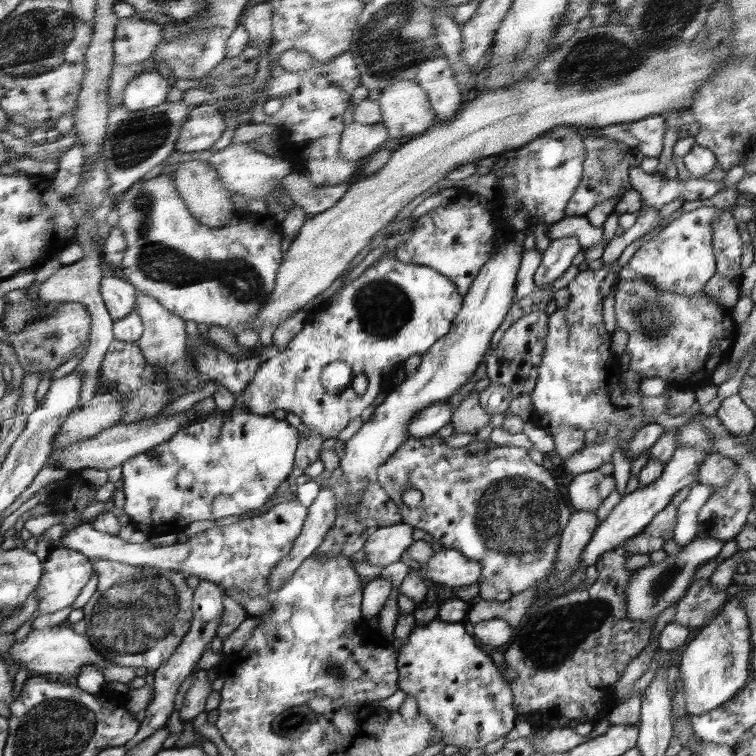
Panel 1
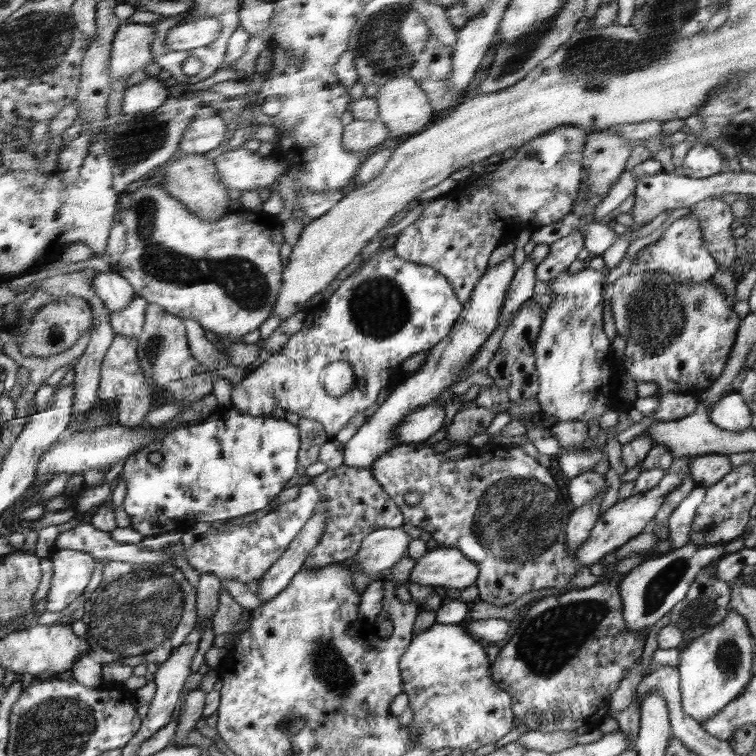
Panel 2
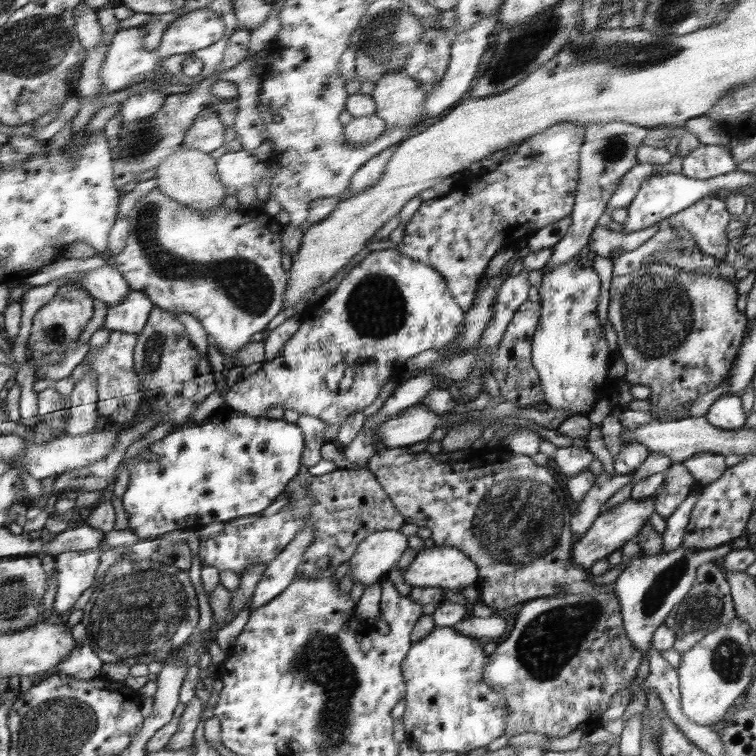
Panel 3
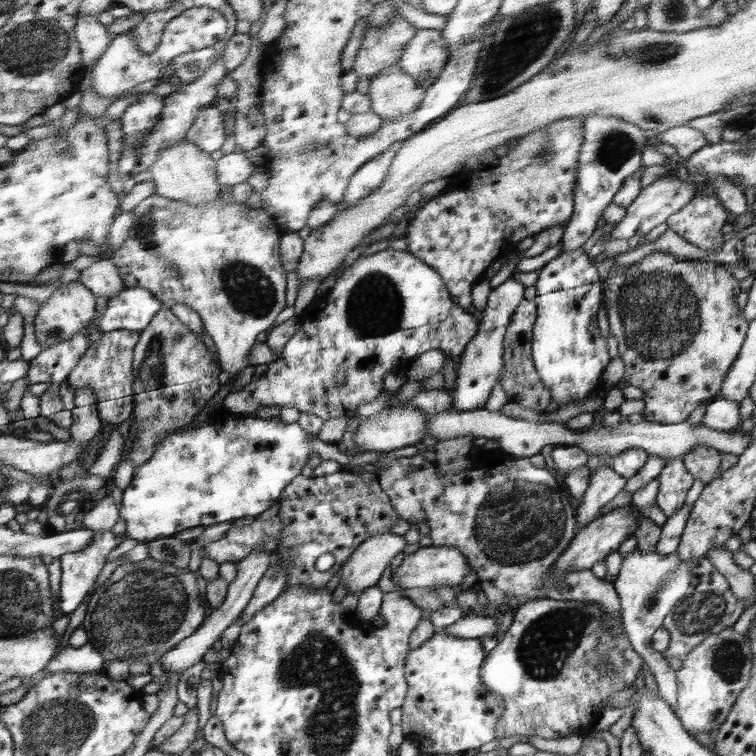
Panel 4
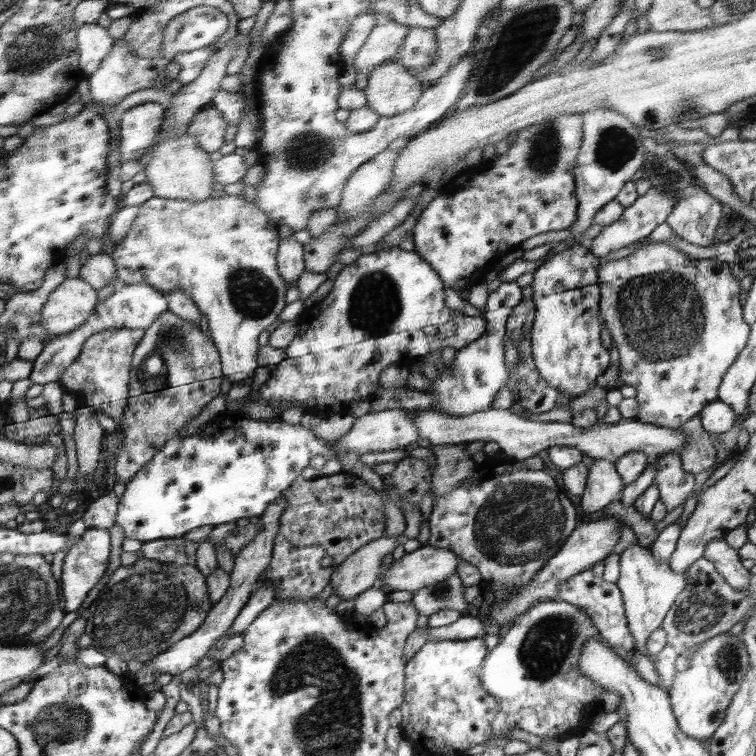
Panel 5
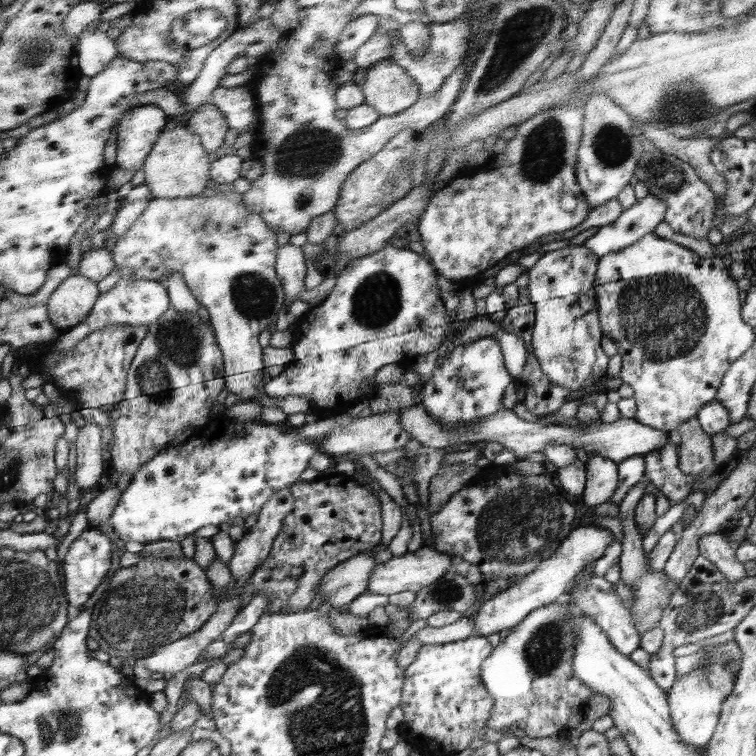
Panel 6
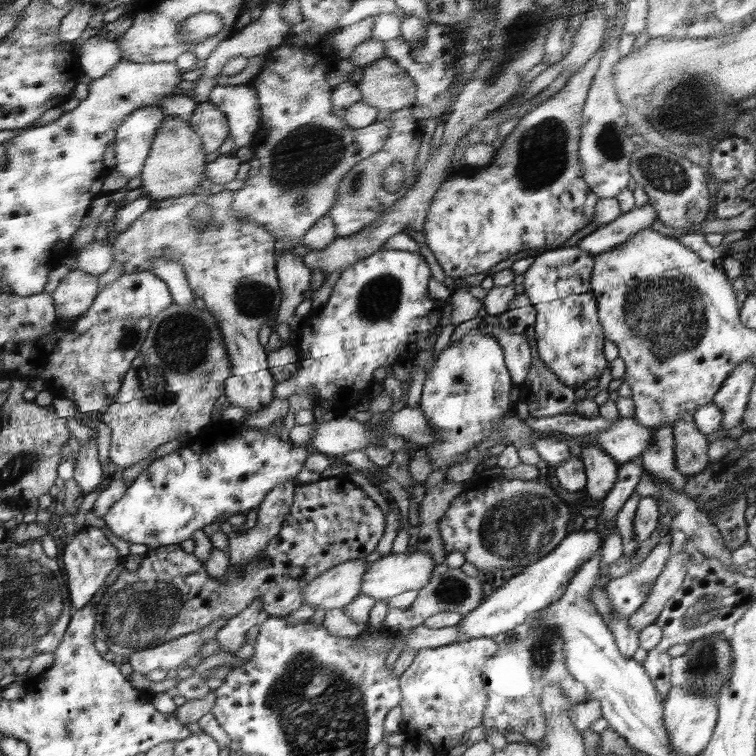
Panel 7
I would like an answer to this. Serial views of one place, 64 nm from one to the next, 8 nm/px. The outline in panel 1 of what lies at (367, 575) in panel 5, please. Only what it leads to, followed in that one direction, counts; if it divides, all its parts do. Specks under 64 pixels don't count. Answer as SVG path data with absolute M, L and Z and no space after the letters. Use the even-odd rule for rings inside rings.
M402 523L376 530L364 547L366 562L384 568L400 561L404 551L414 542L414 529L410 524Z

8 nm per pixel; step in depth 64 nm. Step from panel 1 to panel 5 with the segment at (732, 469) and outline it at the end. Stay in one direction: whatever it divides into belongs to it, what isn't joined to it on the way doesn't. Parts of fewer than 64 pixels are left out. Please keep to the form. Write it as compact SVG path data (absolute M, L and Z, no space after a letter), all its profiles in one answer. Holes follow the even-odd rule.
M700 415L683 424L683 431L687 436L686 444L680 450L683 469L695 475L710 470L716 464L716 448L710 433L702 426Z

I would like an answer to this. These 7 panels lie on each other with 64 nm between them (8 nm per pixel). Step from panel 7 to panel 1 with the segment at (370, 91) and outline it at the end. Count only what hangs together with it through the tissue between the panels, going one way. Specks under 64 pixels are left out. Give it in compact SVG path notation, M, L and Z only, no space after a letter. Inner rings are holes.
M415 79L393 82L381 90L377 101L381 108L382 123L387 128L390 138L424 134L428 129L436 126L438 121L426 89Z

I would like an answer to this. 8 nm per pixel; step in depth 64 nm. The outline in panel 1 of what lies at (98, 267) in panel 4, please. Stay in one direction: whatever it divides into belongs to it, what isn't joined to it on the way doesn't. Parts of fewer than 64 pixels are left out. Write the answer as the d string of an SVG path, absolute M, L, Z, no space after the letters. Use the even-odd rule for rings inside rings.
M107 274L100 281L100 294L103 302L114 321L126 319L132 311L136 310L136 290L132 284L118 276Z

